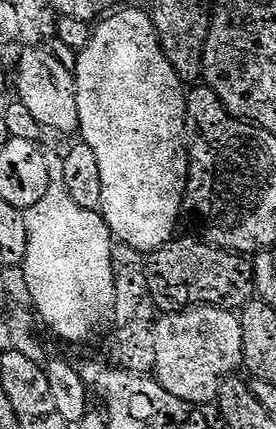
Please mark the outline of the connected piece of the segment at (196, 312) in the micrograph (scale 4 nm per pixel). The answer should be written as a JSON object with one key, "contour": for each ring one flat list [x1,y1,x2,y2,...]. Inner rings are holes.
{"contour":[[189,306,184,310,173,310,170,316,162,315,155,330,155,378,175,398,183,398,192,404,207,404,218,399,226,378,232,377,236,368,242,367,243,330,240,319,232,311,208,306]]}

